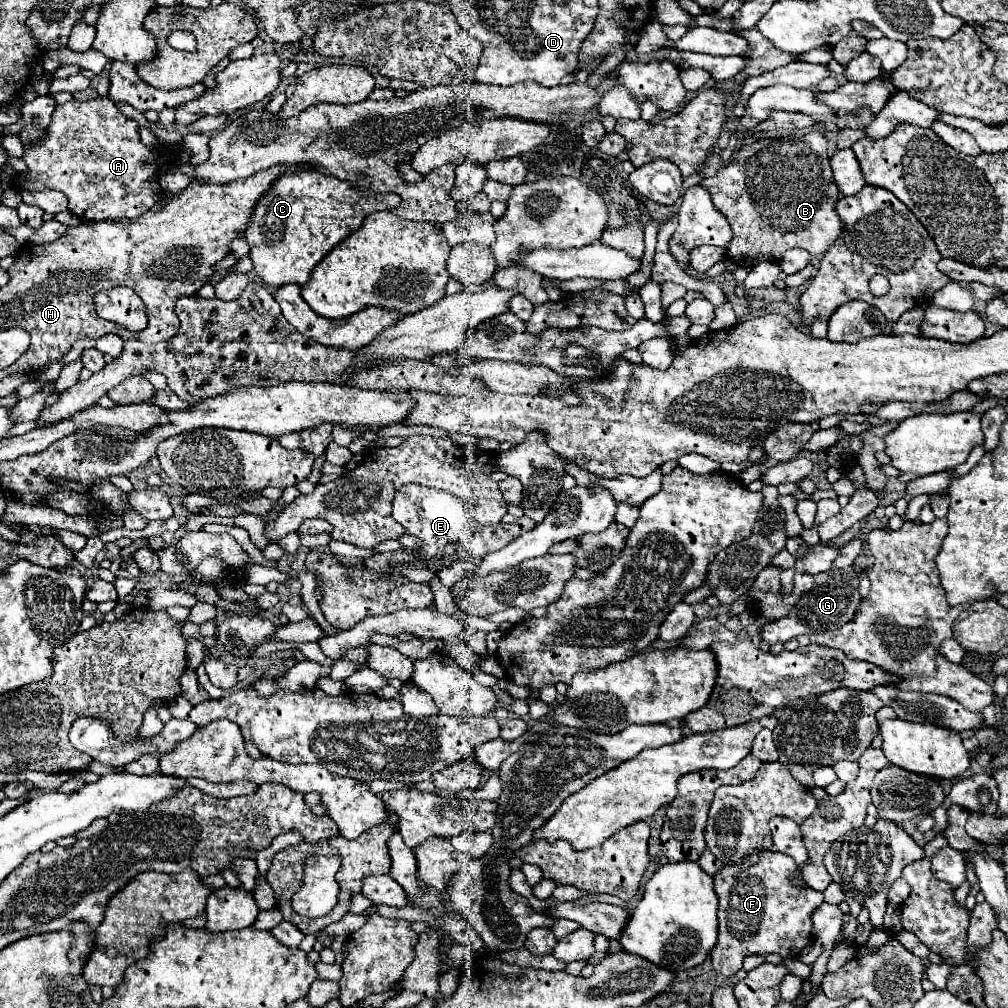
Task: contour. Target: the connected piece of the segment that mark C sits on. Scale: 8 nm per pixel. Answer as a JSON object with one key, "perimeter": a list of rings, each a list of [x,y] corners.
{"perimeter":[[[315,167],[285,171],[261,195],[245,229],[253,269],[271,287],[281,287],[285,283],[303,285],[313,267],[335,245],[355,233],[369,213],[393,209],[399,203],[401,197],[397,197],[397,193],[369,193],[369,189],[355,189],[349,181],[341,181]]]}

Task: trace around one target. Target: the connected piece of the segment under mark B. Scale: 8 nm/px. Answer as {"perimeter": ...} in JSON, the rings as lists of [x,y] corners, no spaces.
{"perimeter":[[[817,129],[777,139],[771,137],[755,139],[749,145],[743,145],[735,153],[733,161],[725,165],[715,177],[703,179],[701,187],[705,187],[711,193],[713,205],[727,217],[733,229],[733,239],[725,249],[725,253],[727,259],[731,259],[741,267],[753,267],[759,261],[777,263],[783,257],[783,253],[793,247],[807,249],[811,255],[823,255],[843,231],[843,223],[835,209],[839,201],[839,189],[833,181],[829,165],[827,139],[823,131]]]}

